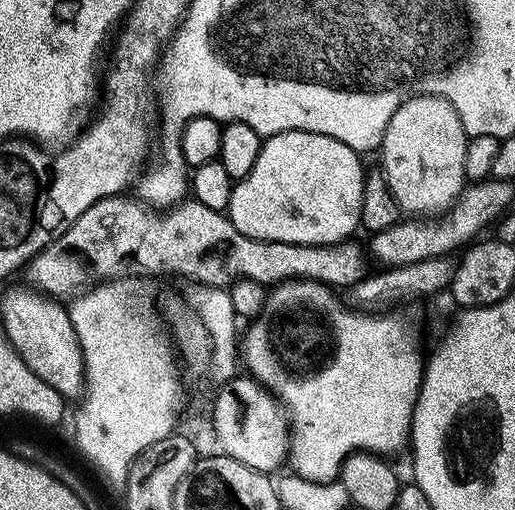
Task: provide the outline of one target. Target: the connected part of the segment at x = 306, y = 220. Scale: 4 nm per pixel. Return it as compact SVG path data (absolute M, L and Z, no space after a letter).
M287 130L281 134L269 134L263 139L258 160L254 160L250 176L239 179L233 185L226 213L238 232L263 242L334 246L338 242L349 241L355 235L352 233L361 225L366 171L364 172L360 158L361 155L346 144L318 132Z

